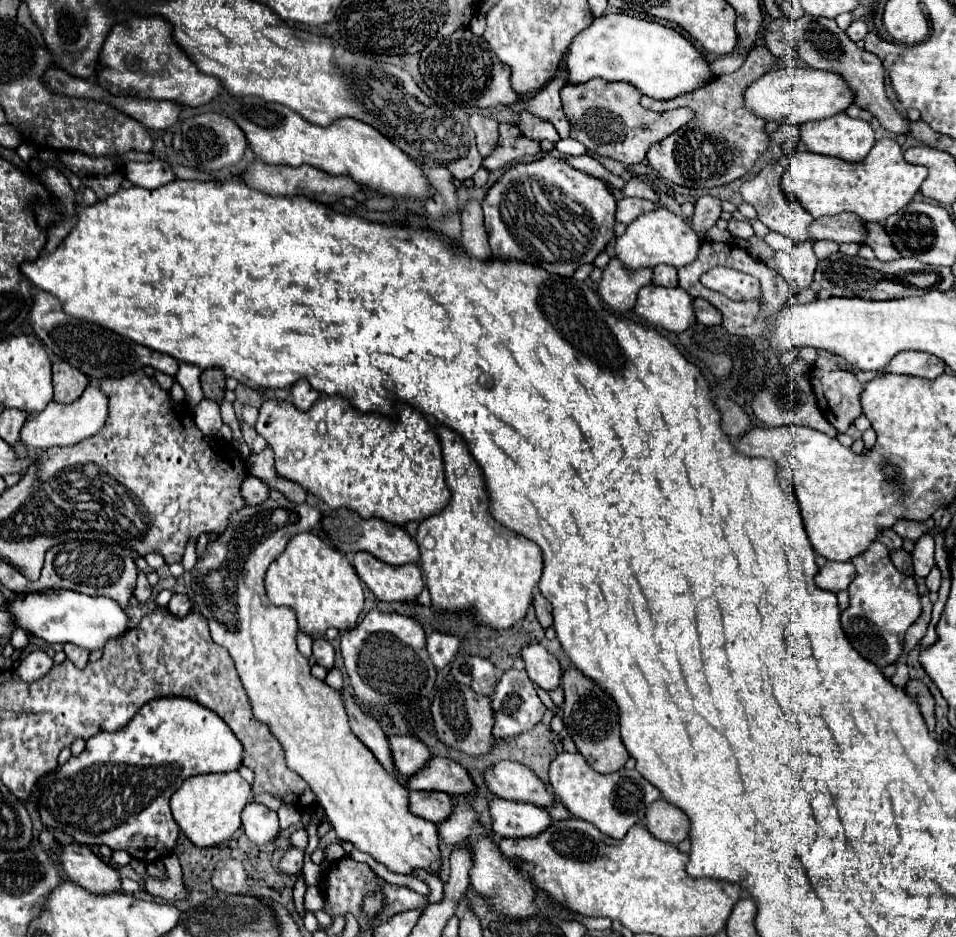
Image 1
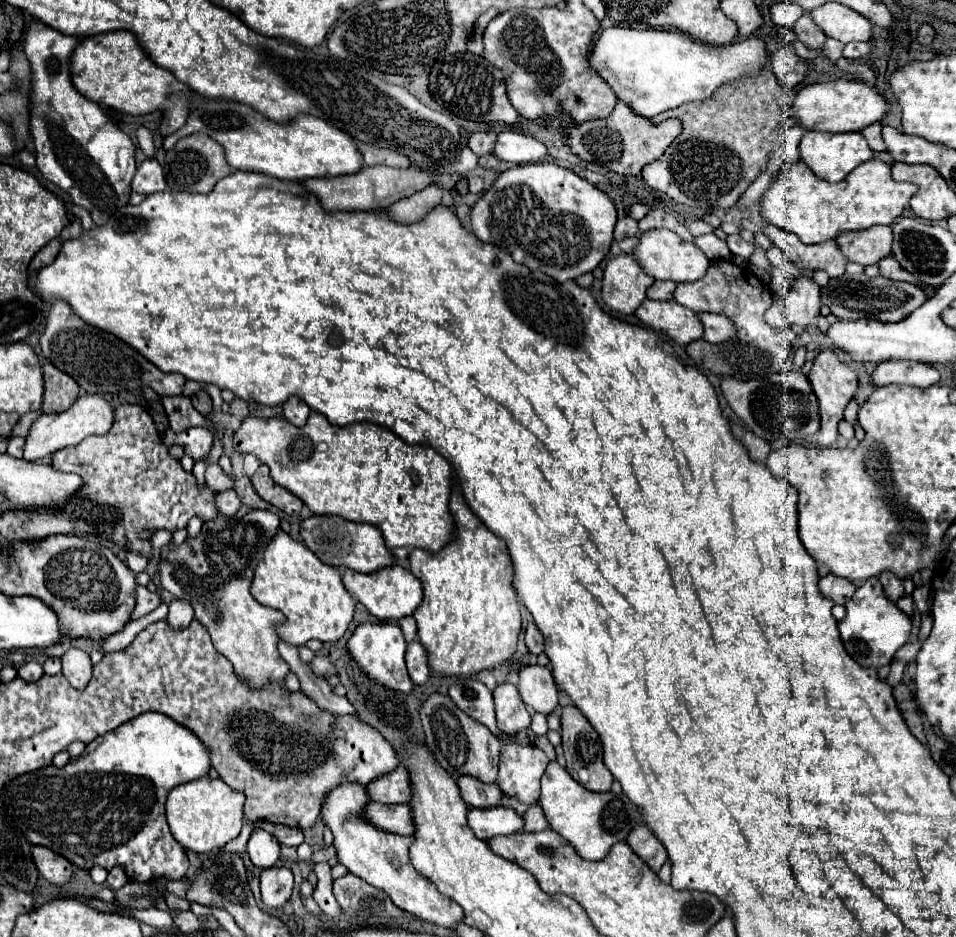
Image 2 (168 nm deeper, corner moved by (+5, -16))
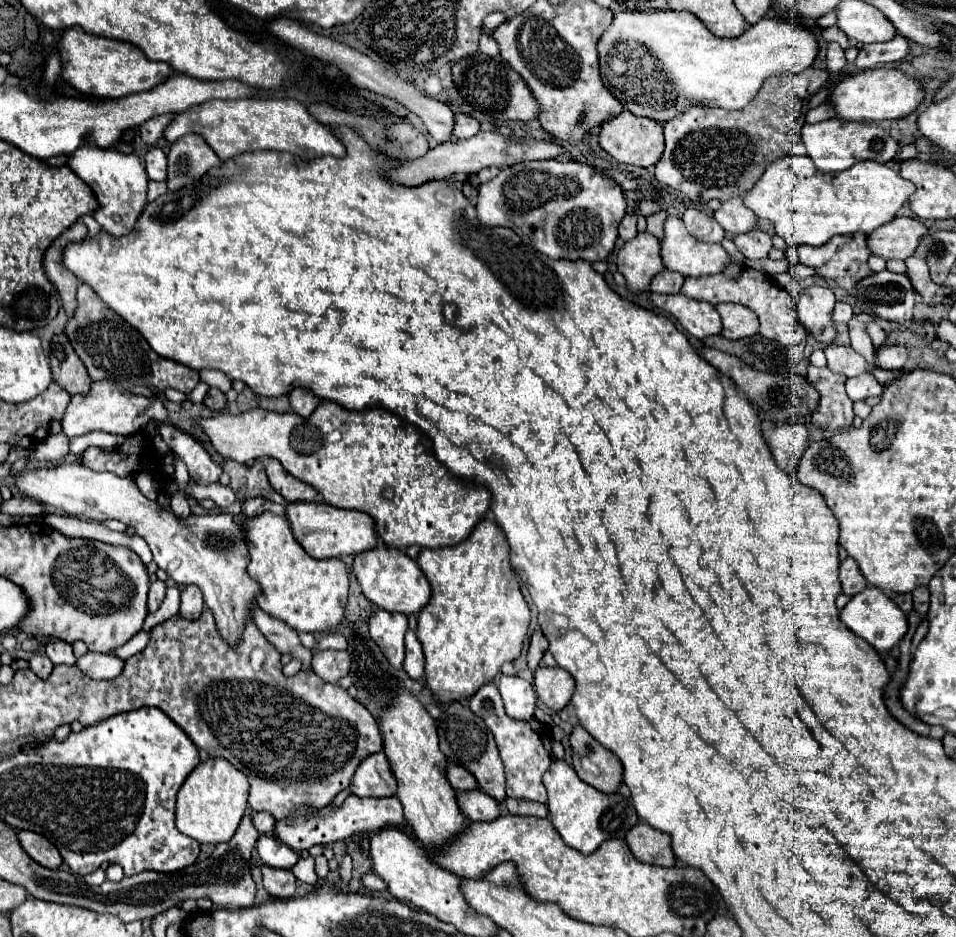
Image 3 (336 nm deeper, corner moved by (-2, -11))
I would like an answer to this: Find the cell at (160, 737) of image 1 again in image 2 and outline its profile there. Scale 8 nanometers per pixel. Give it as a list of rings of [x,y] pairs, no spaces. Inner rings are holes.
[[[147,712],[87,744],[87,754],[69,760],[63,768],[49,766],[15,778],[1,798],[31,844],[45,846],[79,868],[89,870],[99,864],[111,870],[113,866],[121,866],[129,880],[135,882],[151,882],[161,876],[181,880],[189,862],[185,848],[171,836],[165,822],[165,796],[171,788],[209,776],[209,772],[209,748],[201,746],[189,728],[181,728],[181,724],[159,712]]]

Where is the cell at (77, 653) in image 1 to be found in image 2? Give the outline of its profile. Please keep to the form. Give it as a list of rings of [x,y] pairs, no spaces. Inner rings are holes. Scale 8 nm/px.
[[[71,648],[61,656],[61,662],[63,662],[63,674],[67,676],[73,688],[85,688],[89,684],[93,664],[87,652]]]

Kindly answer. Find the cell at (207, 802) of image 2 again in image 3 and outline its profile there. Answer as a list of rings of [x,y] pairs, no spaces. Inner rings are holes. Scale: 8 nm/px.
[[[226,759],[202,761],[184,781],[176,801],[176,827],[198,843],[222,843],[232,839],[246,813],[248,777]]]

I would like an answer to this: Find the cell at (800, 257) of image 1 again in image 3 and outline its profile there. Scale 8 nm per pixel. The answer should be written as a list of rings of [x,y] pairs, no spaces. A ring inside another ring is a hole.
[[[808,287],[798,297],[798,317],[800,325],[818,341],[818,343],[832,343],[838,335],[836,325],[830,317],[834,309],[834,293],[830,287]]]

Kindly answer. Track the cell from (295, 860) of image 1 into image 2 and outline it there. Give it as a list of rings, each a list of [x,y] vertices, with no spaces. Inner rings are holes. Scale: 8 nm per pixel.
[[[267,868],[261,874],[261,896],[263,904],[269,908],[281,908],[293,888],[293,872],[289,868]]]

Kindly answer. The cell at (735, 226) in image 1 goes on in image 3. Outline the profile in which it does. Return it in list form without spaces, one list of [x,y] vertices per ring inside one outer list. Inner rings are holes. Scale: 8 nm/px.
[[[750,231],[750,233],[736,235],[732,241],[746,259],[764,259],[768,257],[768,251],[772,249],[772,237],[762,231]]]

